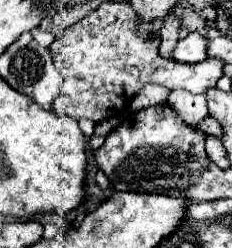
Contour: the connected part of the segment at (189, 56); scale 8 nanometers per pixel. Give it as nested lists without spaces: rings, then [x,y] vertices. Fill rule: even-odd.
[[[189,33],[185,39],[179,39],[173,59],[181,63],[199,63],[207,59],[209,39],[201,33]]]

